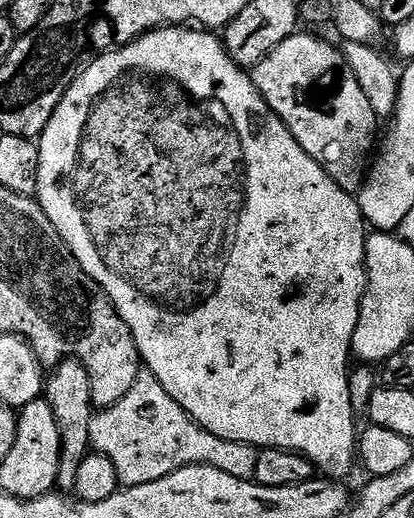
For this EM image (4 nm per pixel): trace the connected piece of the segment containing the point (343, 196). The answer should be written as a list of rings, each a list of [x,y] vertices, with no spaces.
[[[167,26],[155,28],[152,32],[145,32],[131,44],[122,48],[115,48],[99,55],[97,60],[86,65],[82,73],[72,82],[72,86],[64,94],[64,98],[56,106],[48,126],[43,130],[38,146],[38,191],[36,199],[38,205],[48,214],[52,226],[64,238],[68,250],[80,262],[80,266],[94,280],[98,287],[106,291],[106,296],[114,304],[114,308],[124,318],[126,325],[132,330],[134,341],[138,347],[138,354],[142,357],[143,365],[148,371],[168,390],[168,394],[192,419],[204,430],[224,438],[228,442],[236,442],[243,446],[251,444],[254,450],[263,448],[287,448],[290,452],[300,452],[314,463],[319,473],[330,478],[342,478],[342,475],[356,464],[356,428],[354,432],[354,416],[356,409],[350,401],[350,360],[352,361],[352,349],[354,335],[356,334],[356,322],[360,318],[360,306],[362,296],[366,292],[366,237],[368,225],[362,218],[362,211],[357,199],[351,193],[345,192],[330,176],[326,169],[309,156],[296,142],[296,138],[284,126],[284,122],[268,106],[268,102],[260,94],[260,90],[254,84],[253,75],[247,69],[241,68],[236,61],[226,53],[226,45],[221,39],[218,40],[213,31],[203,30],[198,26]]]

